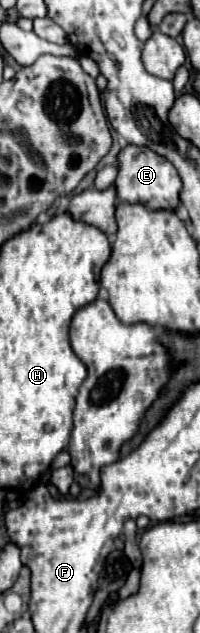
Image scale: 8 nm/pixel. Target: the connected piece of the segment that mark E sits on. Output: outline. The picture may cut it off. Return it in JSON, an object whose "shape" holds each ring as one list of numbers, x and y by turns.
{"shape":[[127,145,119,151,117,163,119,163,119,175,115,181,115,189,119,201,143,203,149,209,169,209,169,211,173,211,179,205,181,179,175,167,165,157,153,153,149,147]]}

